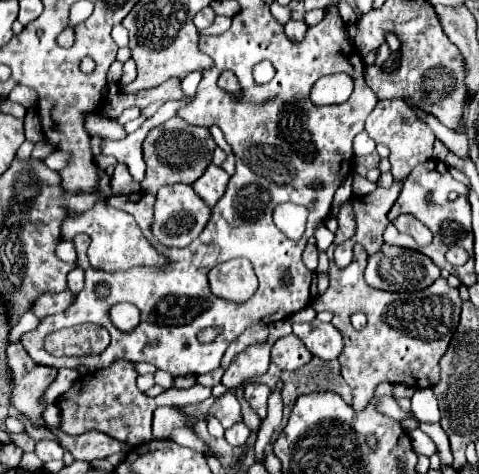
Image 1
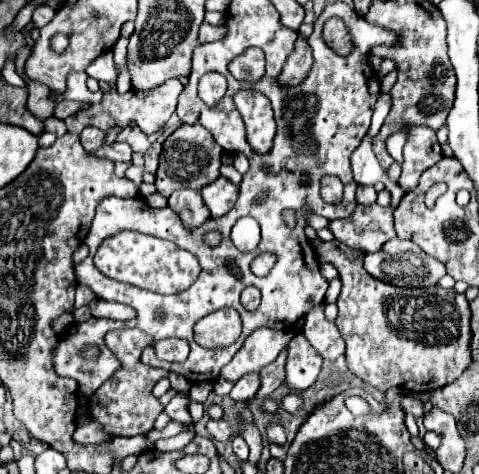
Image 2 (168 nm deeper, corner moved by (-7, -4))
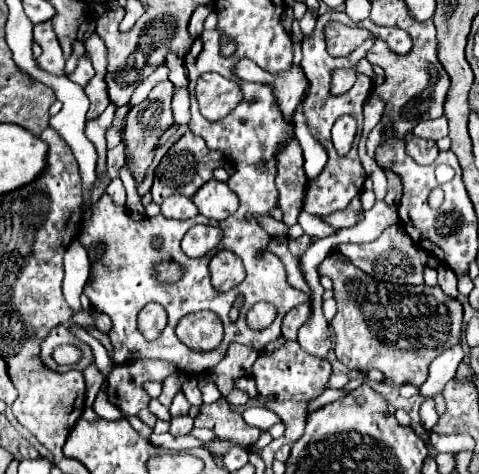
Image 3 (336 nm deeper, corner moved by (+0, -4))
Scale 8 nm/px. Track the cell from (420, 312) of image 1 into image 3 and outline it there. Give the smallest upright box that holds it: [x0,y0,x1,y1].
[321,252,463,386]

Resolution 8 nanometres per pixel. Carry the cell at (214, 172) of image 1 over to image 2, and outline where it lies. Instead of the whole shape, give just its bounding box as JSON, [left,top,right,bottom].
[202,176,238,216]

